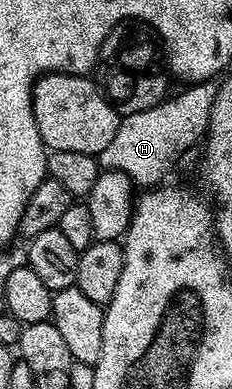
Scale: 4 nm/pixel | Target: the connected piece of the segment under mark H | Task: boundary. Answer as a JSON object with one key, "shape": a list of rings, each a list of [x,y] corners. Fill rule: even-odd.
{"shape":[[[210,81],[190,83],[183,93],[167,96],[156,107],[148,107],[148,111],[136,111],[132,115],[122,117],[116,127],[116,135],[112,135],[112,143],[97,154],[99,166],[115,169],[134,180],[138,187],[157,187],[167,180],[166,177],[174,169],[174,164],[193,147],[205,138],[206,130],[210,128],[210,109],[214,106],[215,86]]]}

